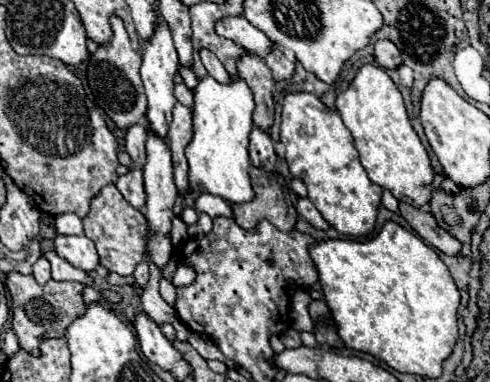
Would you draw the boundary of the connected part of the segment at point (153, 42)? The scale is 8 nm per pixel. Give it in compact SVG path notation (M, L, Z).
M157 18L157 30L153 34L151 40L141 40L143 46L143 66L141 66L141 80L145 86L145 94L149 100L149 108L147 108L147 128L149 132L153 132L159 138L167 138L167 130L169 130L169 122L171 122L171 110L175 106L175 96L173 96L173 76L179 70L179 58L173 46L173 38L171 32L167 28L167 24L163 22L163 18Z

